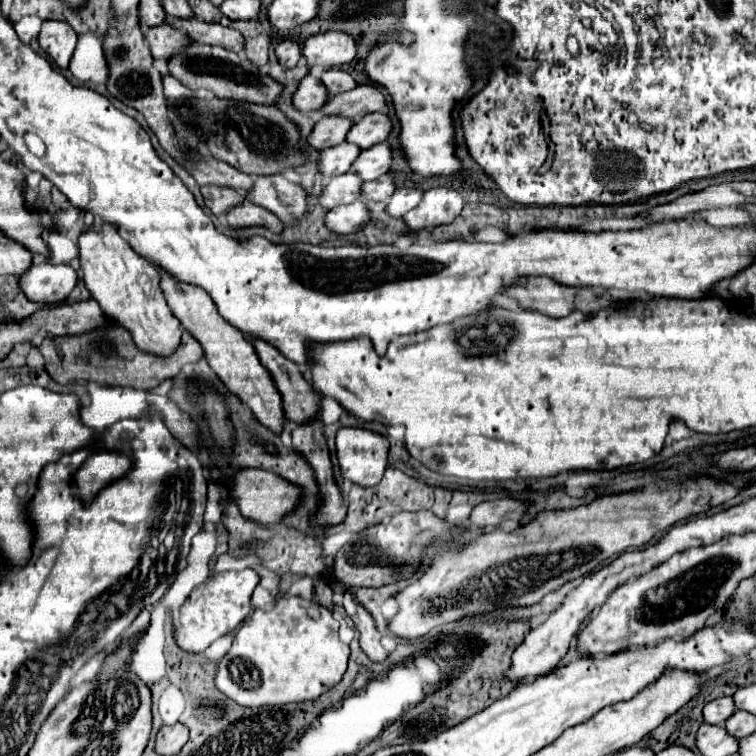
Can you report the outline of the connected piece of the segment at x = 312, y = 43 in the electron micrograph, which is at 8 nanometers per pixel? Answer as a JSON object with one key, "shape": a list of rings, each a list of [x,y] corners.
{"shape":[[[322,32],[304,40],[302,56],[306,58],[308,68],[314,66],[336,68],[354,60],[356,44],[344,32]]]}

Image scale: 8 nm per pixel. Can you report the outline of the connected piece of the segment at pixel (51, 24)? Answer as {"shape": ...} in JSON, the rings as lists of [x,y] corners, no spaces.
{"shape":[[[44,20],[38,42],[60,68],[68,68],[76,48],[76,32],[70,24],[64,24],[62,20]]]}

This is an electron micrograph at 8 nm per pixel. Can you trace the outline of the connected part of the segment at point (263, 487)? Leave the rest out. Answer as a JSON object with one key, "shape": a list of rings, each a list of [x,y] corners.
{"shape":[[[242,470],[236,474],[234,480],[230,480],[230,486],[232,486],[234,502],[238,504],[242,516],[264,526],[278,524],[286,512],[296,508],[298,494],[300,494],[300,490],[294,484],[264,470]]]}

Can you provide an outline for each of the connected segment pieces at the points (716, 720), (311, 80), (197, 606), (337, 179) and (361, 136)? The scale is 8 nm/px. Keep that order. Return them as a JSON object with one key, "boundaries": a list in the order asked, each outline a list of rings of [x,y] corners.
{"boundaries":[[[[730,696],[716,698],[704,706],[702,714],[706,724],[724,724],[724,720],[728,720],[734,714],[734,702]]],[[[306,74],[306,76],[300,80],[300,84],[298,84],[298,88],[296,88],[294,96],[292,96],[292,104],[294,104],[300,112],[308,114],[308,116],[314,118],[314,120],[318,120],[318,118],[322,116],[318,110],[324,106],[326,100],[328,100],[326,88],[320,84],[320,80],[316,80],[316,78],[310,76],[310,74]]],[[[254,570],[212,572],[206,578],[206,582],[196,586],[192,590],[192,594],[186,598],[186,602],[180,606],[180,614],[178,614],[180,626],[174,626],[176,646],[190,654],[204,652],[214,640],[236,630],[240,626],[240,622],[244,622],[244,618],[252,612],[250,596],[258,582],[260,582],[260,578]]],[[[346,172],[342,176],[334,176],[318,196],[318,204],[326,210],[332,210],[340,204],[350,204],[360,194],[362,180],[356,176],[356,172]]],[[[372,112],[372,114],[366,114],[362,120],[358,120],[356,124],[352,124],[350,132],[346,134],[346,142],[356,144],[358,148],[364,150],[384,142],[390,130],[392,130],[390,118],[382,112]]]]}

